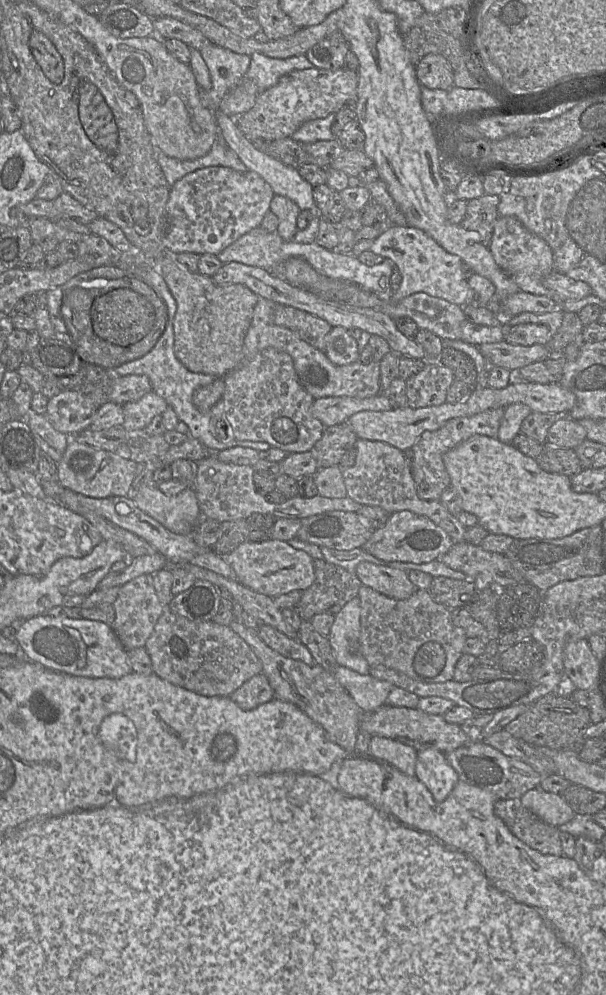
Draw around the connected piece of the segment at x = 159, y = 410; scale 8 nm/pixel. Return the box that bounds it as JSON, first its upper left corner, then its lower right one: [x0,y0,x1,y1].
[122,390,168,430]

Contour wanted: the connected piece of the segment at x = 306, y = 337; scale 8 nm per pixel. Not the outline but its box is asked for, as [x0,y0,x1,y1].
[274,304,332,352]

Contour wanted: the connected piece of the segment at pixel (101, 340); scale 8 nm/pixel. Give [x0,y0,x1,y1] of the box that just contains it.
[61,266,168,370]

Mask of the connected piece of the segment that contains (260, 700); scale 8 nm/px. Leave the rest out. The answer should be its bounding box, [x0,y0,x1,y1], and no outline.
[229,673,274,710]

